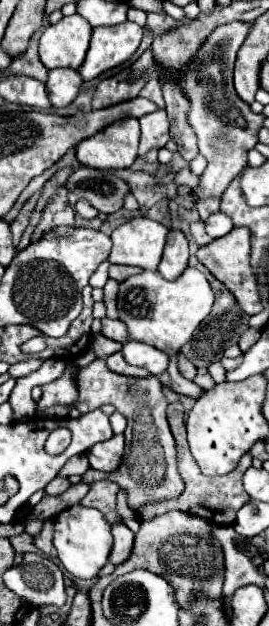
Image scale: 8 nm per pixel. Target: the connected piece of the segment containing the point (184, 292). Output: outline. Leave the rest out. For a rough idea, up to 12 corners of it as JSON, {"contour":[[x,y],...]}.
{"contour":[[142,271],[118,291],[128,339],[170,355],[170,389],[206,391],[178,375],[180,347],[214,305],[204,273],[166,281]]}

